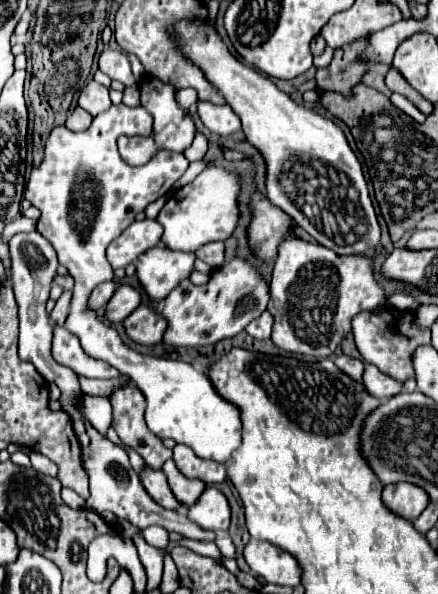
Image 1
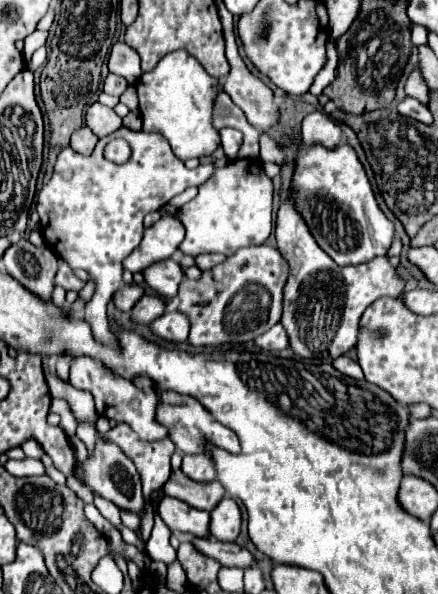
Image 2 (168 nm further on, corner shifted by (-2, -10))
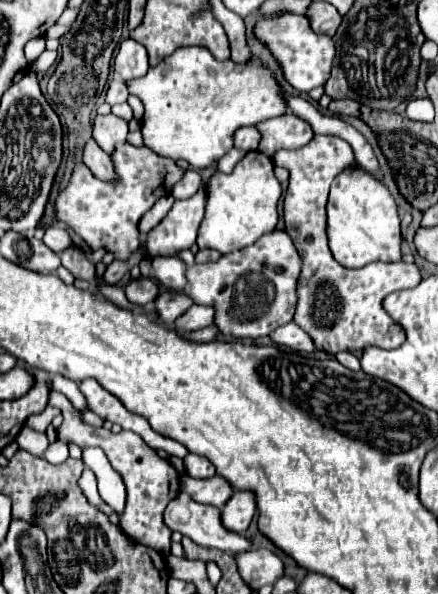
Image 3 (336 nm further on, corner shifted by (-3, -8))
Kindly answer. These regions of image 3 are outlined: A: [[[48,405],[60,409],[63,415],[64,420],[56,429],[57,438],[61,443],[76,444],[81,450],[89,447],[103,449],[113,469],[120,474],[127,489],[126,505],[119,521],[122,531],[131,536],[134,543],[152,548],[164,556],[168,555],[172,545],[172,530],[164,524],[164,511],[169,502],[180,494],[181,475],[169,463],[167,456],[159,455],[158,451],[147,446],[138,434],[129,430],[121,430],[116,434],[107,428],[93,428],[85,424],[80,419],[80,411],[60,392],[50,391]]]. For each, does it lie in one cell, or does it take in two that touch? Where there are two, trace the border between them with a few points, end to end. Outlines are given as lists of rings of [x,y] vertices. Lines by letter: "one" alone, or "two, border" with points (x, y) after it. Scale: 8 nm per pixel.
A: one

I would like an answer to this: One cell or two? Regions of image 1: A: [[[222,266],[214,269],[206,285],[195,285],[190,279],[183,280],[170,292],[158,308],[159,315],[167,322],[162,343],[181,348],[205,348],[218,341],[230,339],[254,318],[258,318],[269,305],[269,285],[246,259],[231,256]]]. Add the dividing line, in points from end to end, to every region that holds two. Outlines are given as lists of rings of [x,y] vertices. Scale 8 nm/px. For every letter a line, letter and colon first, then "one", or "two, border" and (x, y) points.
A: one

